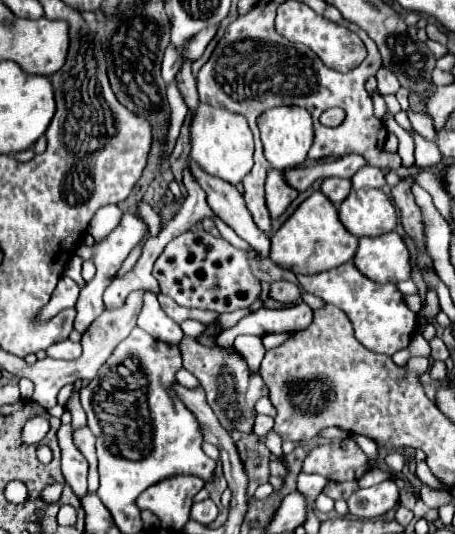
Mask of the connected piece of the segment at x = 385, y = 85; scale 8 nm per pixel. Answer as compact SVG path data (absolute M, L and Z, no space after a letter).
M381 67L377 71L377 81L379 81L379 93L381 95L389 95L389 93L397 93L397 89L401 87L399 81L397 81L397 75L385 67Z

